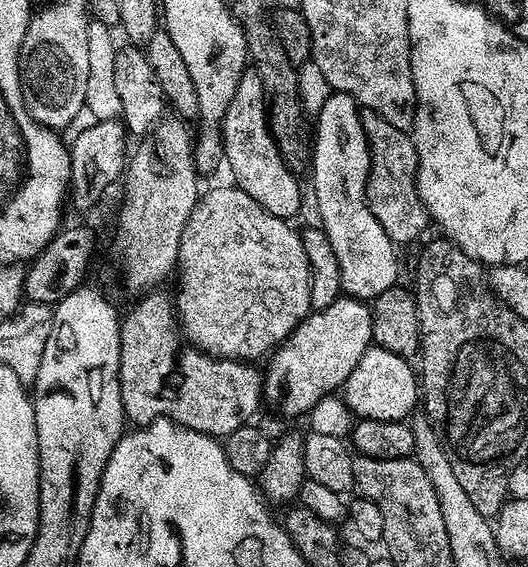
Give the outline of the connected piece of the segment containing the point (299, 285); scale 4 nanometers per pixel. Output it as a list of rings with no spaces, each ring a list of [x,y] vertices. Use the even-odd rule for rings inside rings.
[[[228,185],[228,187],[215,187],[212,191],[204,190],[195,202],[193,213],[189,213],[189,221],[185,221],[185,229],[181,232],[179,245],[179,262],[177,264],[177,276],[179,275],[179,292],[174,292],[173,302],[177,322],[181,328],[181,334],[188,344],[198,347],[207,355],[214,355],[217,359],[237,359],[240,361],[259,361],[268,353],[274,352],[279,344],[284,343],[295,332],[295,328],[311,314],[313,308],[309,289],[311,288],[311,274],[309,273],[309,261],[305,257],[302,234],[291,228],[292,224],[281,217],[273,217],[249,193],[245,193],[240,187]]]

